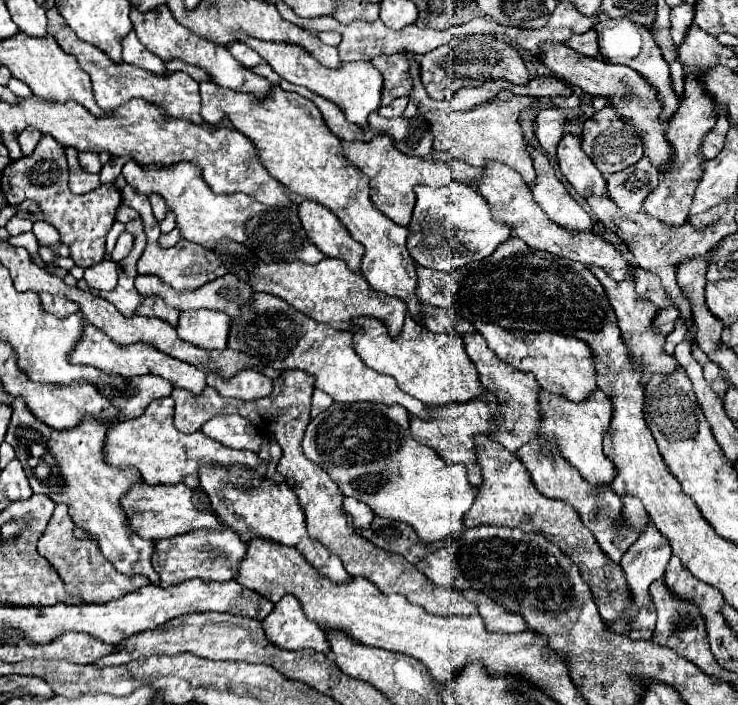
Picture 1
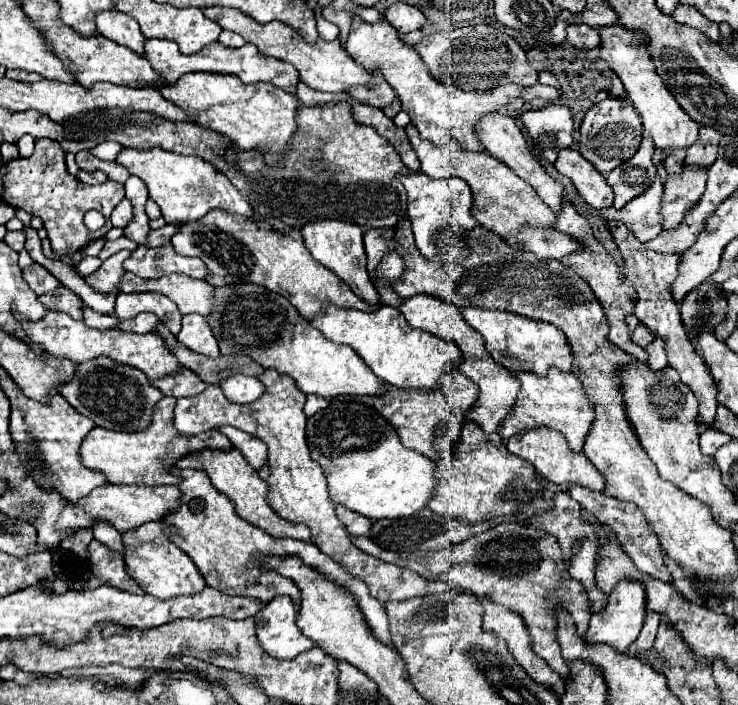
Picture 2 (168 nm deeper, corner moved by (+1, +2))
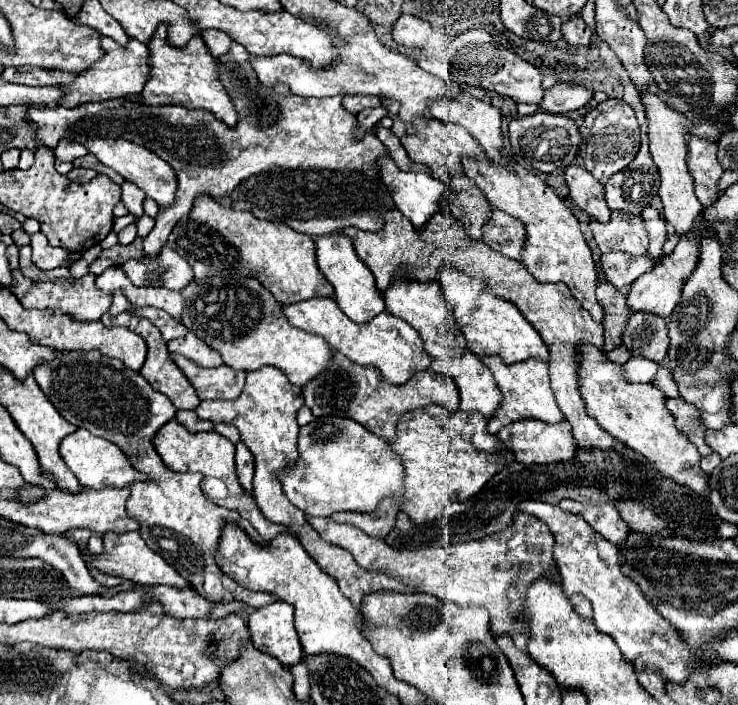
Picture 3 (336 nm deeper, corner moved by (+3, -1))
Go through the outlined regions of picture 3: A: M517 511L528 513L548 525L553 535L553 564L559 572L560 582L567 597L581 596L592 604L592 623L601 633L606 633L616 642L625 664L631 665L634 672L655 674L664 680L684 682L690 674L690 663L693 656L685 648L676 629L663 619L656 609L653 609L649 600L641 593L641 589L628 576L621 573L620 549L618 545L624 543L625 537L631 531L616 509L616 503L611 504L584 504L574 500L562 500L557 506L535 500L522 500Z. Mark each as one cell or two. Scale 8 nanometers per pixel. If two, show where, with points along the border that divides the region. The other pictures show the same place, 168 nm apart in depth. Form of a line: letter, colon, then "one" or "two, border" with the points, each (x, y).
A: two, border (556, 506), (580, 516), (596, 532), (617, 546)

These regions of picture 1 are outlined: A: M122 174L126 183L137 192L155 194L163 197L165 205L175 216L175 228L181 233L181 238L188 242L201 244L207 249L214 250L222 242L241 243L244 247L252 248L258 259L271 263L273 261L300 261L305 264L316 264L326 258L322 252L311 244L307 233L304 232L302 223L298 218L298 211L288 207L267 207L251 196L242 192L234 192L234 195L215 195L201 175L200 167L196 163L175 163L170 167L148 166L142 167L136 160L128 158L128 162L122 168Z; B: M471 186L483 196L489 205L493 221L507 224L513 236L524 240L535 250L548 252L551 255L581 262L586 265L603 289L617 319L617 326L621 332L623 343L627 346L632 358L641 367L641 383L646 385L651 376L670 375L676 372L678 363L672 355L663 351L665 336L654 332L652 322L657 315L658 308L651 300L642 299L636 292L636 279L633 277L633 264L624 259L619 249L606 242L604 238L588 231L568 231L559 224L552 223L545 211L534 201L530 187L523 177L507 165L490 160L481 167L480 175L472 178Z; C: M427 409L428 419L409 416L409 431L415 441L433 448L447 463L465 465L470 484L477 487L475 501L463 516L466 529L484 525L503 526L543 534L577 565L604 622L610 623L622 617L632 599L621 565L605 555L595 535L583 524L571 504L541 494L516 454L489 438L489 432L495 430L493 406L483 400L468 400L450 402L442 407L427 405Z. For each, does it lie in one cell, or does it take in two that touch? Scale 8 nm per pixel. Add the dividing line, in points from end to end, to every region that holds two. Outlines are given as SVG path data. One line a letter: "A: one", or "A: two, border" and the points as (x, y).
A: one
B: two, border (586, 265), (598, 265), (617, 281), (632, 277)
C: two, border (487, 435), (478, 433), (473, 438), (476, 462), (481, 475), (478, 487)

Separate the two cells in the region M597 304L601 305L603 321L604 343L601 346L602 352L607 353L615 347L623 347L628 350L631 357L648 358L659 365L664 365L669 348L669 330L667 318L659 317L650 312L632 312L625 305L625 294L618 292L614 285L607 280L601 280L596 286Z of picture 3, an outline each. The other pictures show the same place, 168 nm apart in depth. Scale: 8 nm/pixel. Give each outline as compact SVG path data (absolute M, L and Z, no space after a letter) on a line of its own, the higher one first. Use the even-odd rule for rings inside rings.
M607 280L598 282L595 295L597 304L601 305L602 310L604 343L601 350L605 354L621 346L621 333L633 312L625 305L625 294L618 292L618 289Z
M633 312L628 318L623 333L621 333L621 347L628 350L631 357L648 358L659 365L664 365L667 358L669 348L669 330L667 326L667 318L659 317L655 313L650 312Z

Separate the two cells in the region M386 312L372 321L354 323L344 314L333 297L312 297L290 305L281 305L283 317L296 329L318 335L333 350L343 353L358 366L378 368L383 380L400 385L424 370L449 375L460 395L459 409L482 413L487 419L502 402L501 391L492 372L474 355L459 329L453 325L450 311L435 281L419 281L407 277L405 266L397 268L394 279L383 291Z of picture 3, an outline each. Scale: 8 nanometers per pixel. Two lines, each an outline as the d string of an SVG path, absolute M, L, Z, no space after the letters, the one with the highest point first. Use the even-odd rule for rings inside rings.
M402 266L397 268L394 279L383 291L383 297L386 312L406 321L419 333L423 347L431 360L427 370L449 375L455 381L460 395L459 409L462 411L476 410L482 413L486 420L492 418L494 411L502 402L501 391L490 369L468 349L464 337L461 336L456 325L453 325L450 311L440 294L438 281L409 279L407 268Z
M312 297L312 299L281 306L283 317L286 317L289 325L324 338L333 350L343 353L358 366L378 368L383 380L391 383L391 385L406 383L415 373L427 370L427 367L431 364L430 356L427 355L423 347L423 341L421 341L416 329L408 325L406 321L400 320L399 317L394 317L388 312L380 313L372 321L366 323L354 323L341 311L333 297Z

